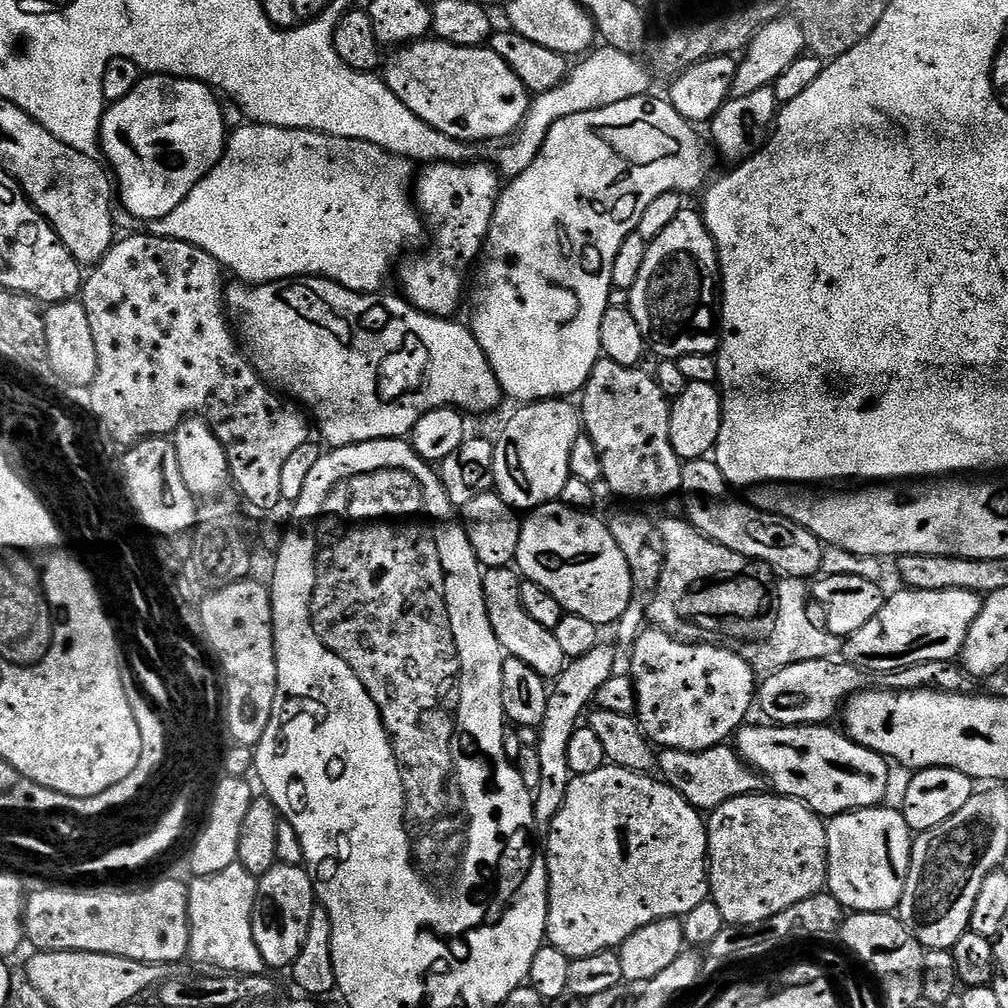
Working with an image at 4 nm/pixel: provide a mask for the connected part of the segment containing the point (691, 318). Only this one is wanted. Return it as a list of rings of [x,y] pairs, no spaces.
[[[688,206],[681,207],[678,218],[654,238],[646,250],[642,270],[638,270],[638,282],[627,293],[627,307],[632,309],[634,319],[644,335],[645,345],[662,360],[681,360],[686,354],[711,356],[720,348],[720,306],[722,285],[720,283],[720,256],[710,234],[705,217]]]

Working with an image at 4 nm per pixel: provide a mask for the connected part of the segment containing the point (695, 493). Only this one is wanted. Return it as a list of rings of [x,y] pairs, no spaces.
[[[715,459],[687,461],[682,467],[680,486],[685,493],[688,491],[686,519],[706,538],[742,554],[749,562],[759,562],[777,573],[784,572],[780,574],[788,578],[809,578],[808,576],[812,575],[815,577],[821,571],[819,568],[824,564],[826,551],[822,541],[801,524],[786,520],[783,516],[756,506],[747,508],[736,500],[727,500],[730,485],[724,479]]]

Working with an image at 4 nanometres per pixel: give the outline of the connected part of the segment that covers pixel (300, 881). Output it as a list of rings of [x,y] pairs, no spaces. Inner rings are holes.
[[[277,862],[265,876],[259,877],[256,885],[256,913],[252,919],[254,926],[254,942],[258,946],[258,954],[262,954],[265,965],[271,968],[291,969],[298,958],[302,946],[306,942],[306,934],[310,934],[310,918],[318,907],[316,891],[307,867],[290,866]]]

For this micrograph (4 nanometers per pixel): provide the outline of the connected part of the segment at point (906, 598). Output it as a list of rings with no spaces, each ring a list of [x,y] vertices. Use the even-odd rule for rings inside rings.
[[[905,587],[904,592],[889,595],[878,614],[847,637],[842,656],[847,663],[865,673],[900,672],[919,664],[947,665],[963,653],[970,628],[984,606],[981,593],[970,590],[918,590]]]

